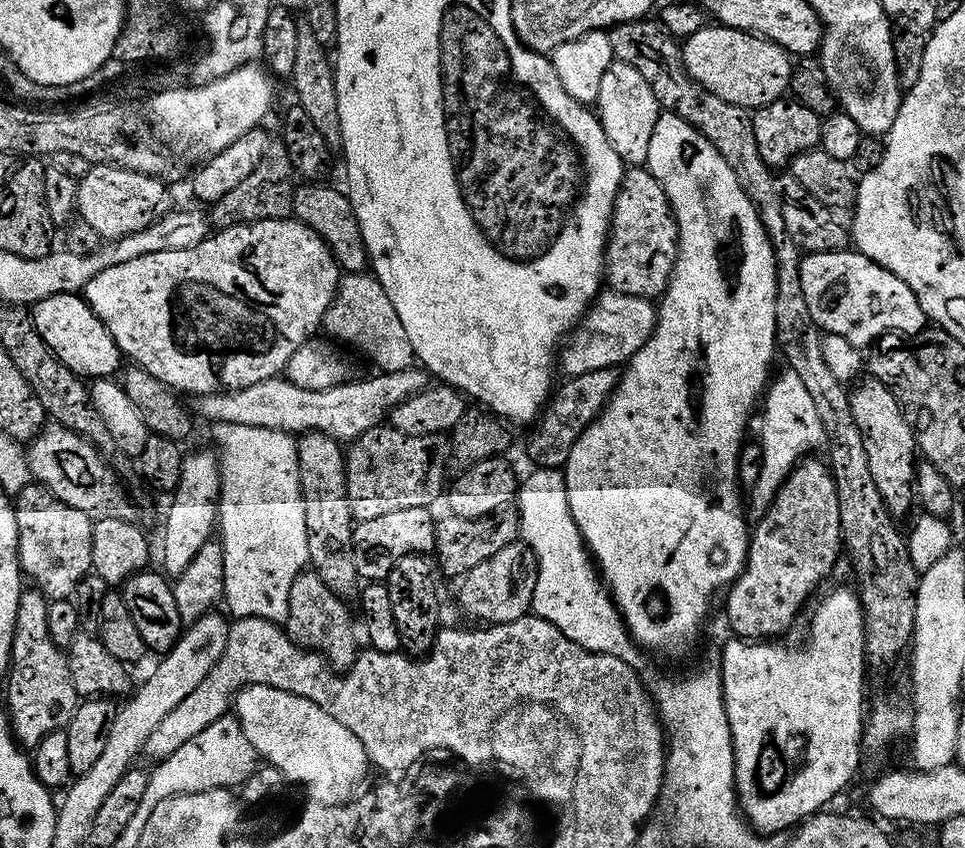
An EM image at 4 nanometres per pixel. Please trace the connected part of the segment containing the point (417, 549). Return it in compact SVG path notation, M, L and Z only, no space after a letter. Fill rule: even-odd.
M411 508L359 521L352 529L352 553L357 577L364 582L384 582L398 558L431 553L436 547L436 525L432 514L427 508Z

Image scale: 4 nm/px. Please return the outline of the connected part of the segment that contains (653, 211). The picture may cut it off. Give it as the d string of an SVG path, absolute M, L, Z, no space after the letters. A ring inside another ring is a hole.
M628 166L612 207L608 238L604 245L603 279L613 292L652 300L664 295L676 268L678 233L676 216L662 186L644 166Z

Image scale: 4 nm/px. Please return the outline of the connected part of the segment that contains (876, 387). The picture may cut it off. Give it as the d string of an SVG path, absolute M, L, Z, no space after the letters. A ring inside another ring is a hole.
M871 374L865 375L856 386L856 389L853 387L848 393L850 414L854 414L854 426L858 426L862 444L866 448L870 475L890 516L900 518L911 510L912 500L914 504L917 499L918 449L916 435L891 388L882 386L882 382L875 380Z

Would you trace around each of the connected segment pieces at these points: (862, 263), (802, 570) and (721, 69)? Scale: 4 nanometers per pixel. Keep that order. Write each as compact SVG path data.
M861 252L807 253L800 262L800 277L810 318L814 318L821 333L846 338L855 348L867 349L867 344L887 332L905 332L908 335L905 337L912 338L926 325L924 310L914 290Z
M816 458L801 459L799 464L793 469L785 481L782 482L781 488L777 492L777 496L773 500L773 504L765 512L765 516L758 521L755 521L754 527L750 532L750 539L748 541L748 558L744 562L744 570L741 572L738 579L732 581L730 587L727 589L728 601L725 602L724 608L728 611L728 624L733 628L735 635L740 638L780 638L784 631L791 626L796 620L796 615L804 608L804 603L815 597L821 591L820 583L831 574L836 568L836 559L839 558L840 552L842 556L842 537L840 531L839 520L839 502L838 490L835 486L835 479L832 476L832 471L829 465L823 459L812 460Z
M715 22L687 37L683 41L680 56L688 76L694 78L694 82L710 90L710 94L718 94L718 98L726 98L726 102L734 102L734 106L749 110L781 99L789 91L792 82L793 57L773 40L737 28L725 28Z

